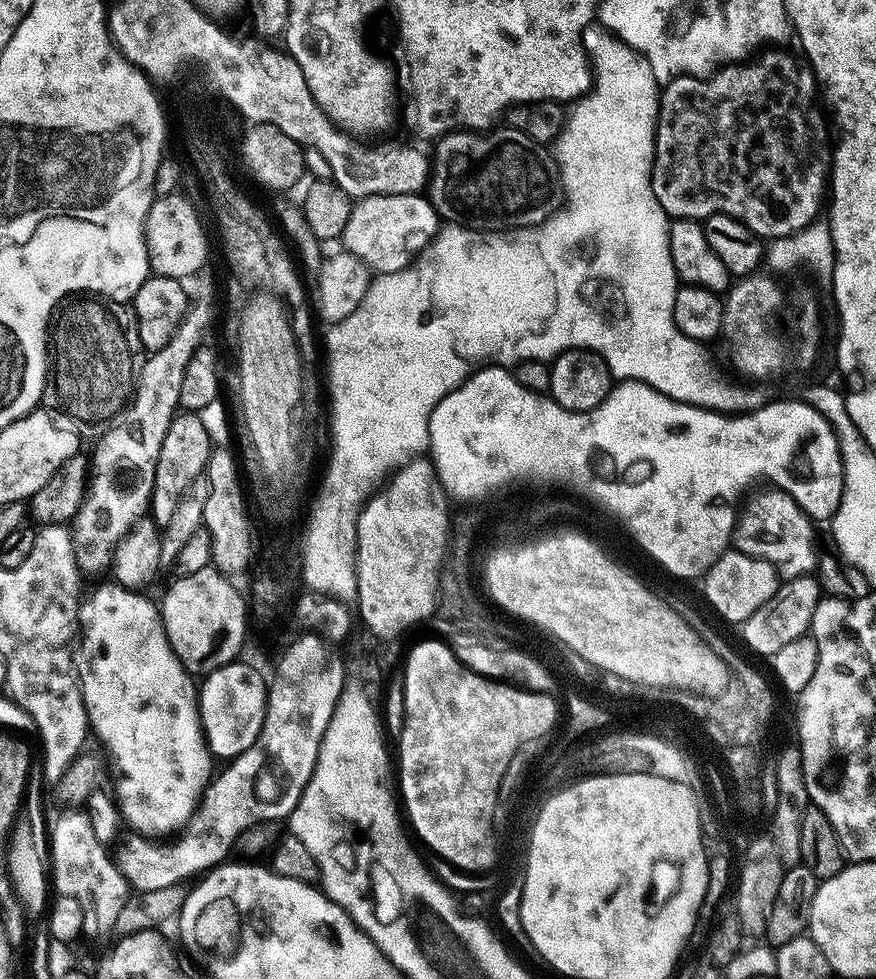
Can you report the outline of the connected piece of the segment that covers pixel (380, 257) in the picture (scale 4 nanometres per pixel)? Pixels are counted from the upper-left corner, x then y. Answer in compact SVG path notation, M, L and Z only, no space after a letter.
M416 193L374 194L361 197L352 207L341 236L343 249L354 253L375 273L396 273L432 240L440 229L440 216L427 197Z

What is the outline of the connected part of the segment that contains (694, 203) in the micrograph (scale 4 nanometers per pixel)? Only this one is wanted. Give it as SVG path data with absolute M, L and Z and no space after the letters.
M768 50L747 62L729 64L712 73L710 78L680 76L661 91L660 113L656 119L656 157L652 163L652 189L654 198L658 198L668 217L703 221L721 212L730 218L738 218L738 222L742 222L761 238L790 236L793 232L805 228L807 224L813 223L817 217L816 207L820 204L820 191L823 188L825 191L826 181L830 176L830 144L827 144L829 121L818 103L818 85L811 68L799 55L791 56L788 52L780 51L784 50Z

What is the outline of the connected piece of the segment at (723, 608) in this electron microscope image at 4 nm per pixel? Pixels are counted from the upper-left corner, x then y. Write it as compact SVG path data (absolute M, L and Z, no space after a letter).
M725 550L708 565L703 573L704 596L708 604L724 620L736 626L743 625L760 606L765 606L775 596L782 583L776 565L747 556L745 552Z

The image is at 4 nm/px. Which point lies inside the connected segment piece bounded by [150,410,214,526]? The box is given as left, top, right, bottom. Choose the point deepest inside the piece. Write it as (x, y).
(184, 456)

